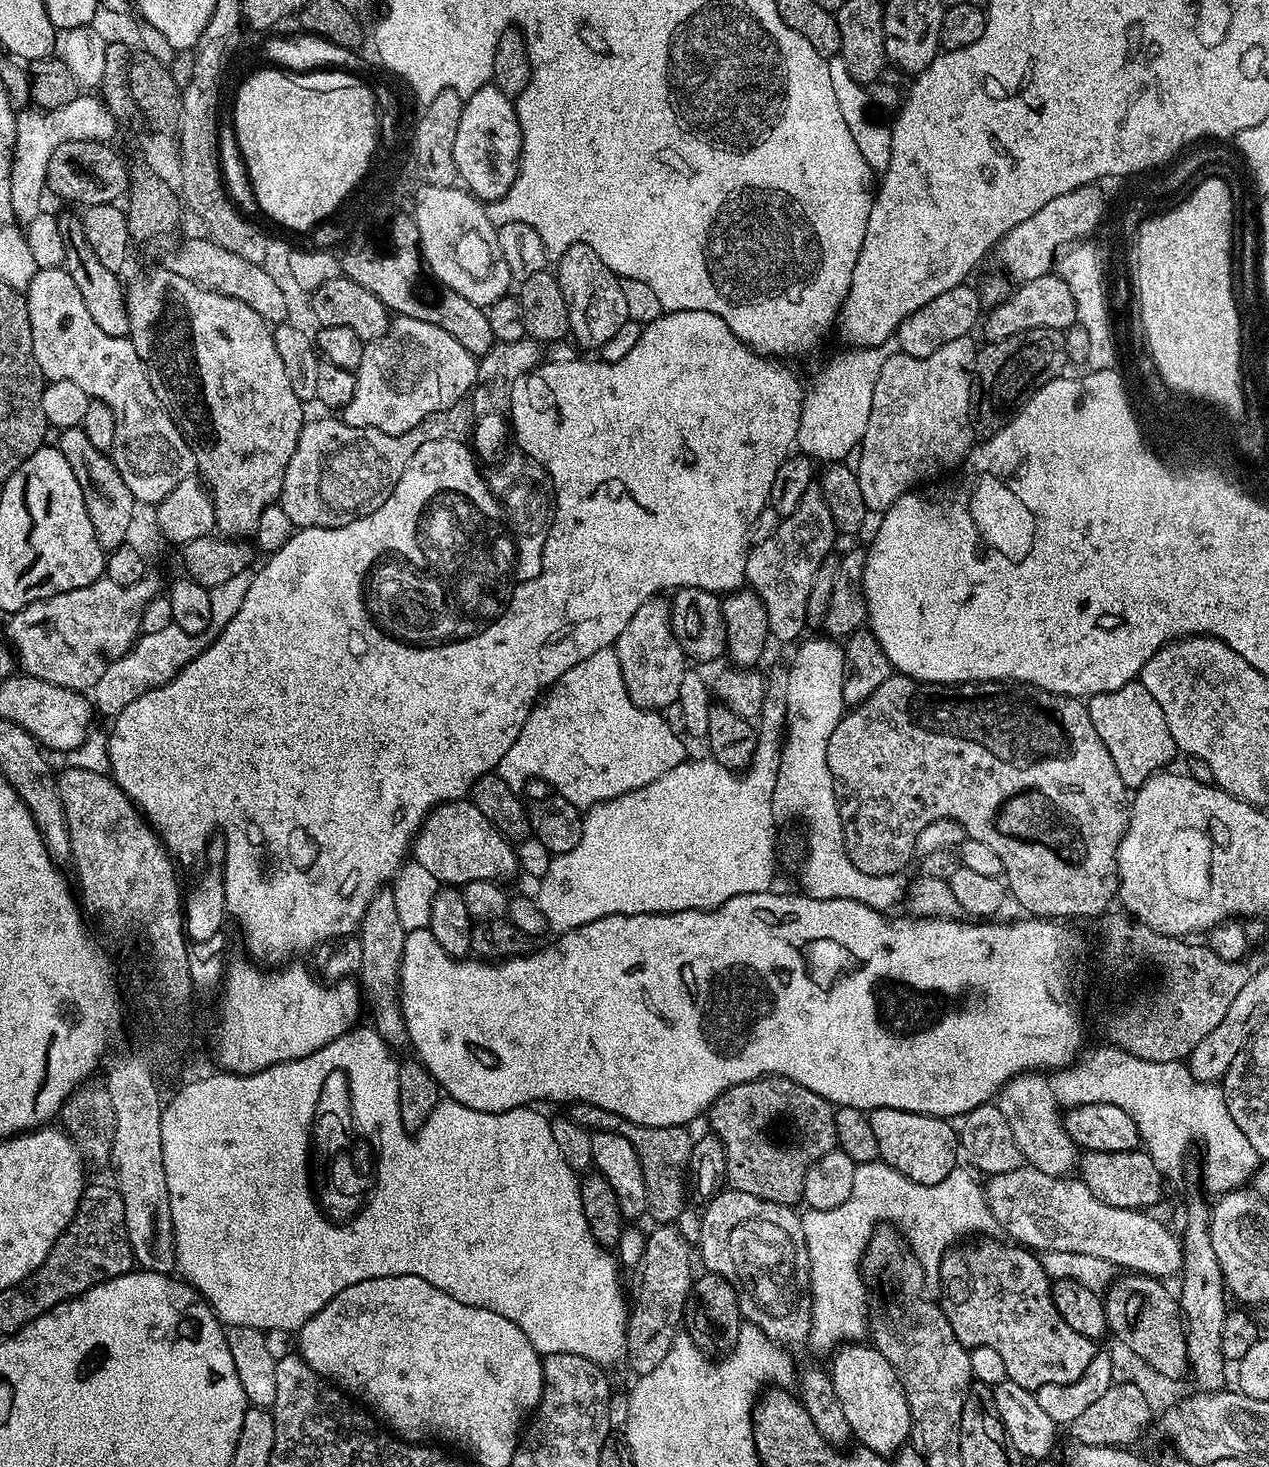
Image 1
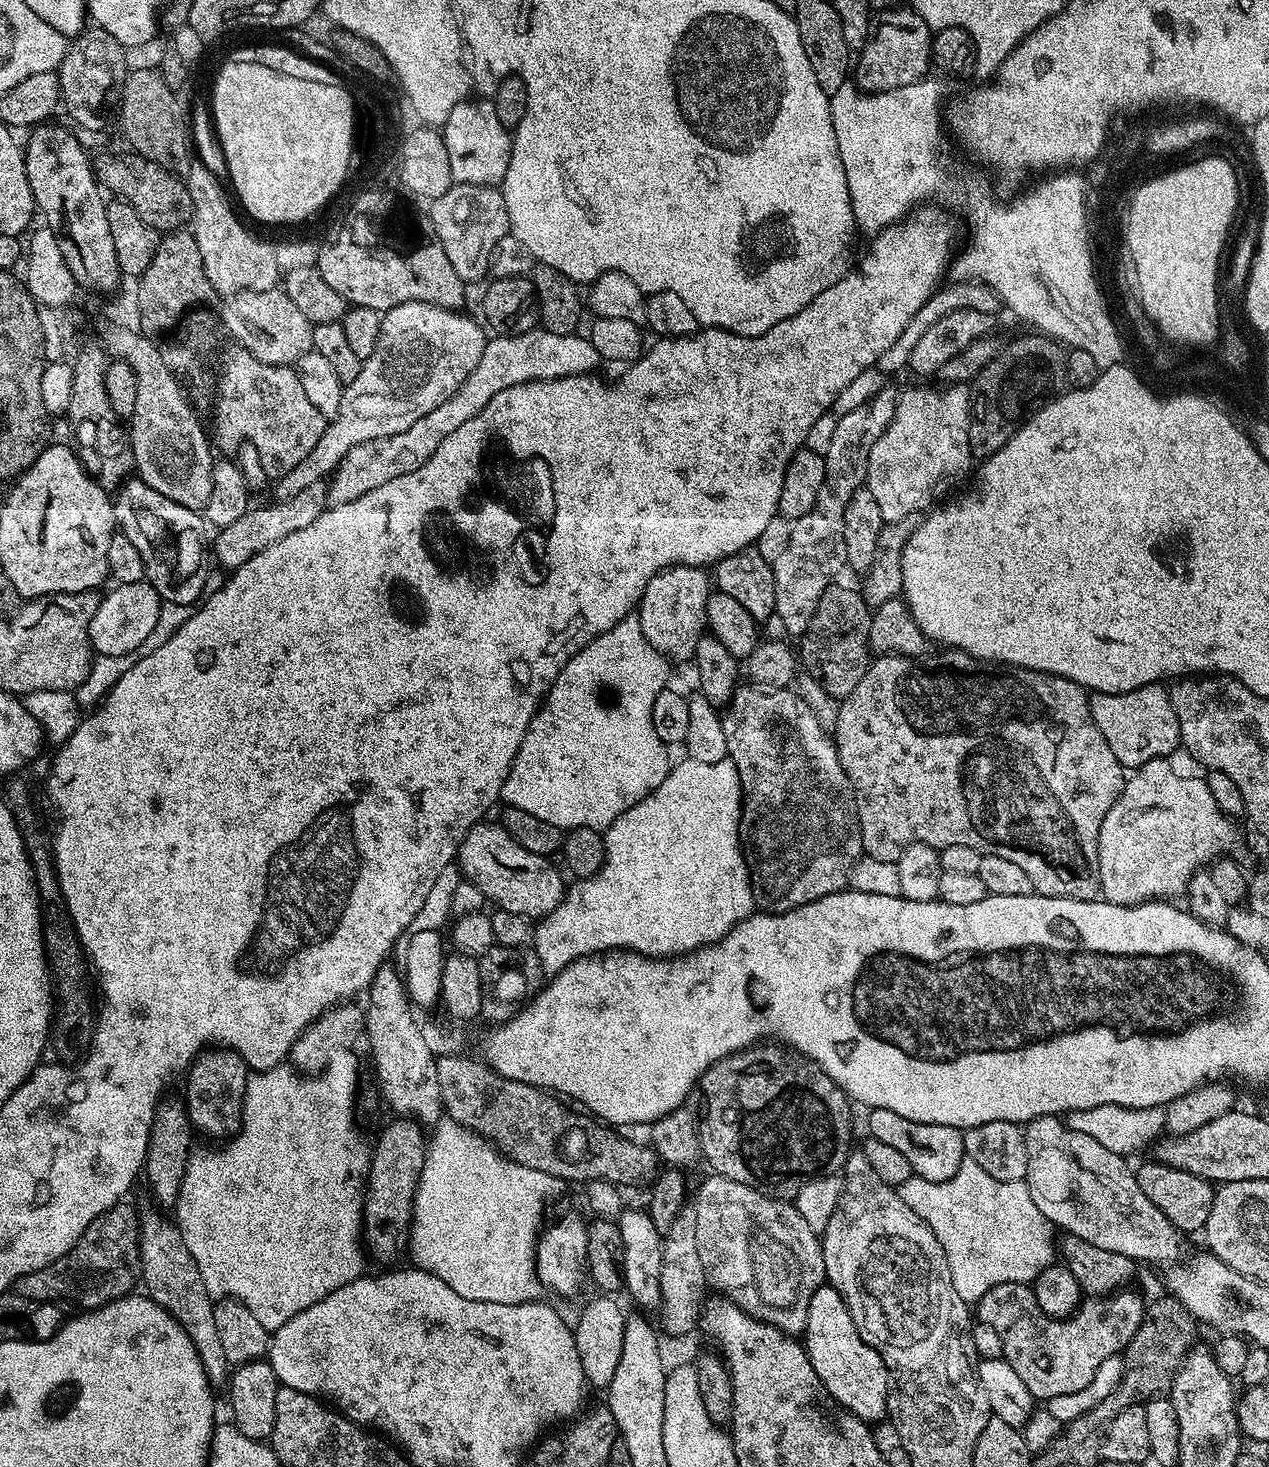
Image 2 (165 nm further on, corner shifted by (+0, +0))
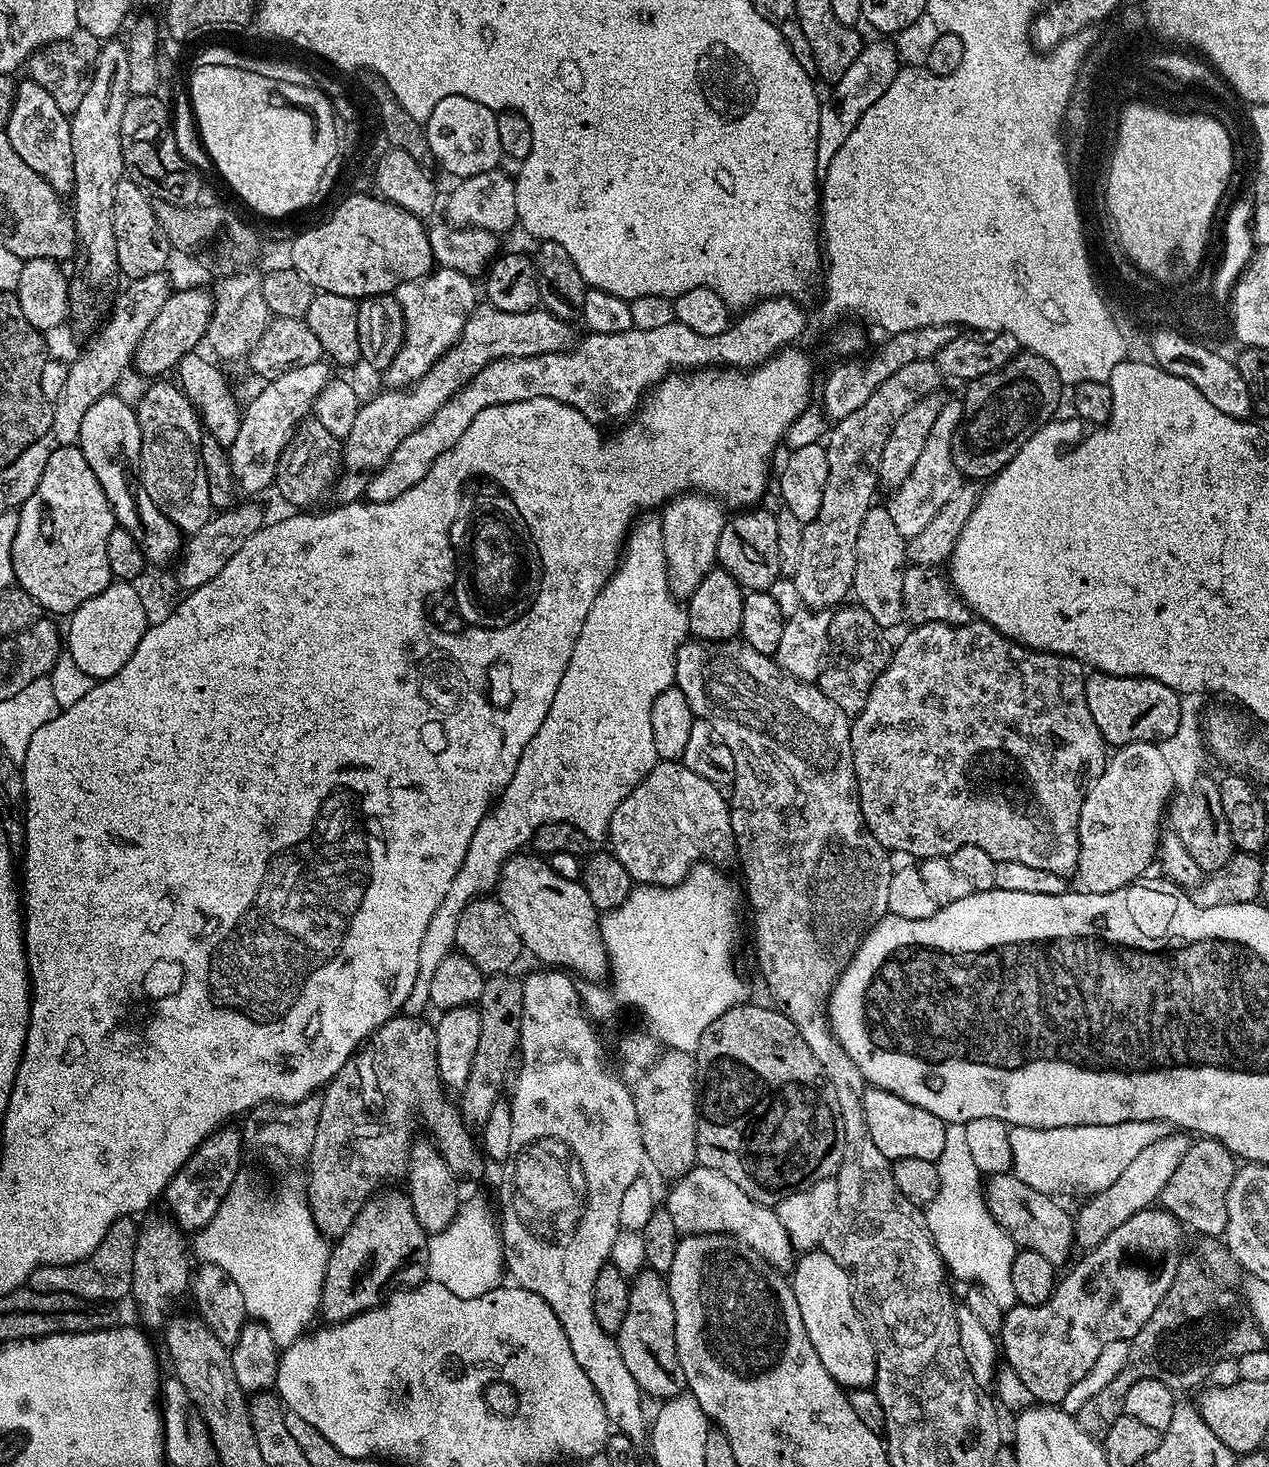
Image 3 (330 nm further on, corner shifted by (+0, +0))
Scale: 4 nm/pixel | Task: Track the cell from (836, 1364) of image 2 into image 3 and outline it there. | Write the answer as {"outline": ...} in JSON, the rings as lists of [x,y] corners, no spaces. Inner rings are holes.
{"outline":[[[823,1250],[803,1253],[795,1261],[790,1272],[790,1283],[794,1298],[798,1298],[798,1310],[802,1313],[802,1326],[810,1334],[822,1366],[830,1378],[845,1390],[863,1388],[874,1380],[874,1353],[872,1338],[866,1334],[864,1321],[858,1318],[856,1299],[850,1294],[847,1272],[840,1269],[838,1262]]]}

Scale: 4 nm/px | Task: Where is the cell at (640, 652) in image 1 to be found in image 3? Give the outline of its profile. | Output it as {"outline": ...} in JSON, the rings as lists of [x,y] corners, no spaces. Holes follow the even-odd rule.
{"outline":[[[689,491],[663,505],[660,525],[666,556],[668,585],[672,595],[684,602],[698,590],[698,582],[706,578],[716,564],[718,538],[724,529],[726,512],[721,501],[711,494]]]}

